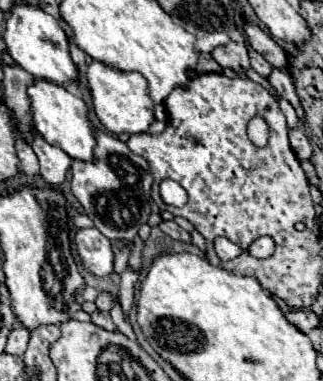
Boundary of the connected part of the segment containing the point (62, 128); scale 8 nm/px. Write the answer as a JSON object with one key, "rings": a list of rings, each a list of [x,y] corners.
{"rings":[[[41,79],[29,87],[29,97],[31,97],[35,129],[39,131],[39,135],[53,147],[59,147],[61,151],[65,151],[71,159],[85,161],[85,163],[93,161],[95,131],[89,121],[89,111],[87,111],[87,105],[83,103],[83,99],[75,97],[61,85],[53,85],[53,83],[41,81]]]}

